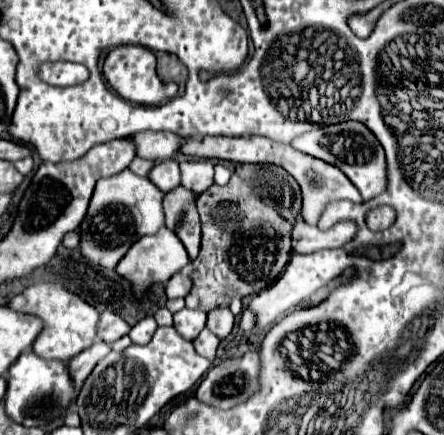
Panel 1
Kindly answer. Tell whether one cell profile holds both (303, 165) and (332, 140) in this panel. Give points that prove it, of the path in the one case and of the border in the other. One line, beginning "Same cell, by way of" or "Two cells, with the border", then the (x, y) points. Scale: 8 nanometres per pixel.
Two cells, with the border (290, 145), (299, 152), (304, 152), (309, 156), (313, 156), (313, 158), (318, 158), (333, 166), (337, 166), (357, 187), (364, 201)

